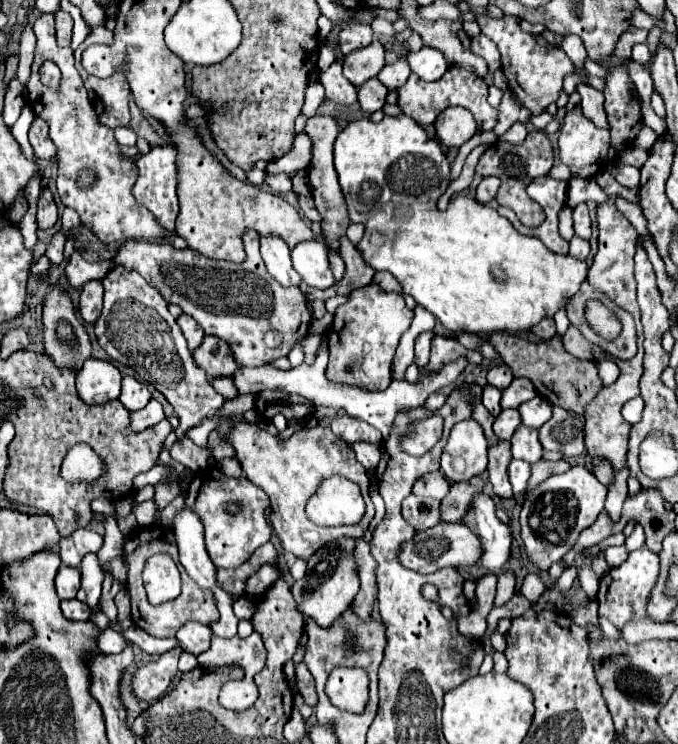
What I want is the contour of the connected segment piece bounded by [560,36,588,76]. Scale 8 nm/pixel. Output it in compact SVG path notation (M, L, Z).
M564 36L560 42L560 48L568 54L568 58L572 60L572 64L576 66L576 70L580 72L580 76L584 74L584 62L588 58L586 48L582 44L582 40L578 36Z

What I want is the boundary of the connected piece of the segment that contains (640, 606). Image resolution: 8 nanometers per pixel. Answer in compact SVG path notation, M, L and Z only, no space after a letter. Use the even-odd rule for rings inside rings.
M648 548L630 552L628 560L618 568L612 568L599 583L596 600L600 604L600 616L608 618L618 630L622 630L630 618L650 618L646 612L646 604L658 574L660 574L660 562L656 554L652 554Z

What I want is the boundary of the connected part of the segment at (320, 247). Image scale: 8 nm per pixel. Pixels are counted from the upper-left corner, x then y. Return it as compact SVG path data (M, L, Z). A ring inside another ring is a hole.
M318 240L300 242L292 250L292 262L294 262L296 272L302 276L302 280L308 286L326 290L334 284L334 276L332 276L332 270L328 266L326 244L318 242Z

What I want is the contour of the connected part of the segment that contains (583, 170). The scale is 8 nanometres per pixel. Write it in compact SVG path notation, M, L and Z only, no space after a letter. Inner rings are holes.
M574 92L566 106L566 118L564 126L560 130L558 138L560 148L560 160L570 168L572 178L594 178L598 172L602 172L608 166L608 148L610 148L610 130L596 128L580 108L580 96Z

